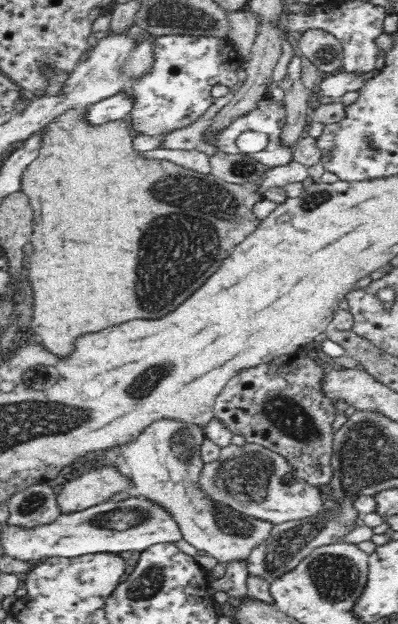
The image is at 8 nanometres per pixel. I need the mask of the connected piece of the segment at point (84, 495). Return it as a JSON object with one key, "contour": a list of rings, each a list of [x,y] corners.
{"contour":[[[99,469],[81,475],[67,483],[56,495],[57,506],[62,515],[79,512],[99,503],[109,501],[121,491],[131,489],[132,481],[115,469]]]}

